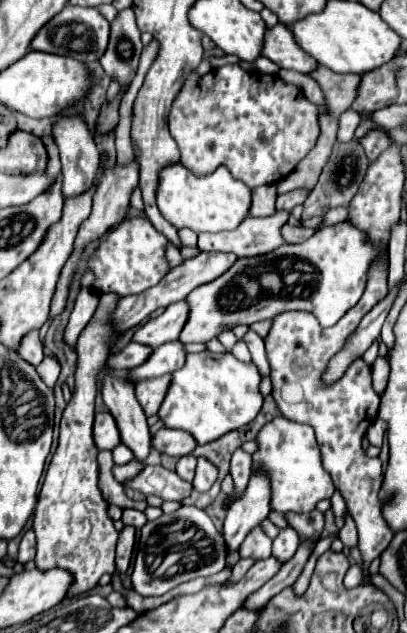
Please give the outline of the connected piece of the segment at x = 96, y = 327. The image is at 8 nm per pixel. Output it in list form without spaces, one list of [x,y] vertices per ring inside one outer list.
[[[102,296],[98,310],[94,312],[88,326],[78,338],[78,368],[76,368],[76,390],[68,402],[62,422],[60,440],[46,470],[44,484],[34,510],[32,530],[36,534],[36,568],[42,572],[52,568],[62,568],[72,574],[72,588],[66,598],[90,592],[102,574],[114,574],[114,548],[118,532],[108,516],[108,502],[102,498],[98,488],[98,448],[92,438],[94,424],[94,398],[98,394],[96,376],[102,372],[108,358],[108,340],[114,332],[108,324],[108,312],[116,306],[120,296]]]

